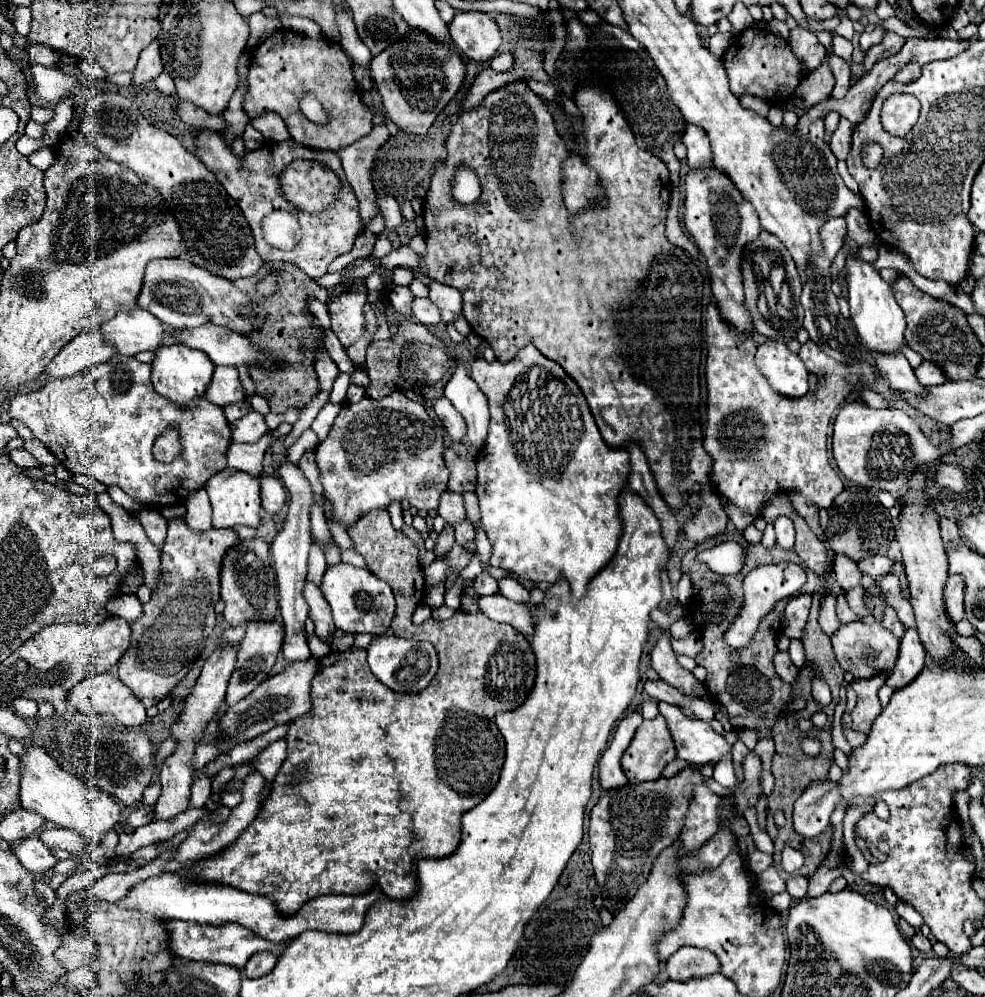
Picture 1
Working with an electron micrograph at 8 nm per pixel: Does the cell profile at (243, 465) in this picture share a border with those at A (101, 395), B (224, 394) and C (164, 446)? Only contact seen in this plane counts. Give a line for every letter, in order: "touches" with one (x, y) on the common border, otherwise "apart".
A: touches (226, 455)
B: apart
C: apart

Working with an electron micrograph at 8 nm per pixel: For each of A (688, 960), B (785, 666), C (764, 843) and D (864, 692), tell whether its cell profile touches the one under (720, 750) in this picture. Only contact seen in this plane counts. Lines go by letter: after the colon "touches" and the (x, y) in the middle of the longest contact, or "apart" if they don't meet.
A: apart
B: apart
C: apart
D: apart

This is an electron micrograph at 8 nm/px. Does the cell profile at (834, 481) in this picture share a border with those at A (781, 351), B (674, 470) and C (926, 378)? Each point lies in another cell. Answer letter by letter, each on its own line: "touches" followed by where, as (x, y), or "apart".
A: touches (770, 385)
B: touches (710, 456)
C: apart

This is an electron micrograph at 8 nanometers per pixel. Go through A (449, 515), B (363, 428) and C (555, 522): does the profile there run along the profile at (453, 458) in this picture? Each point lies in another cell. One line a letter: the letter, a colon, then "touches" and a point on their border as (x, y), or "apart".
A: touches (455, 491)
B: touches (447, 470)
C: touches (477, 474)

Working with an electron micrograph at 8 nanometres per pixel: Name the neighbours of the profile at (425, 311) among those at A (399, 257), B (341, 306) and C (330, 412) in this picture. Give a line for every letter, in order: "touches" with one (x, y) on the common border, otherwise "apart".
A: apart
B: apart
C: apart

